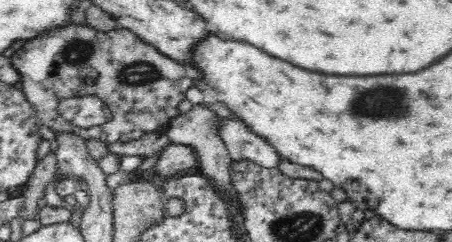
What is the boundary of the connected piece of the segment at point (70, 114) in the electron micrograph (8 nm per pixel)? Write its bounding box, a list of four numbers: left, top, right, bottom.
[54,96,113,128]

